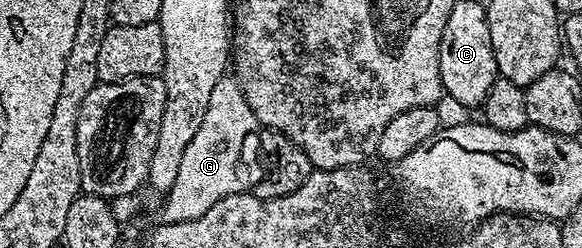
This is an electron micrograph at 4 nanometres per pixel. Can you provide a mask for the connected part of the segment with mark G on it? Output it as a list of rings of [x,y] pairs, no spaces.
[[[228,73],[217,81],[213,93],[209,96],[209,109],[205,113],[205,121],[201,121],[201,129],[189,141],[189,149],[185,149],[185,157],[181,160],[181,170],[177,172],[177,181],[173,181],[173,189],[165,193],[167,199],[163,203],[164,223],[180,223],[199,219],[217,201],[230,195],[240,194],[239,171],[235,166],[243,155],[243,146],[247,138],[257,131],[255,114],[249,109],[249,101],[245,101],[245,93],[241,93],[241,85],[234,74]]]

